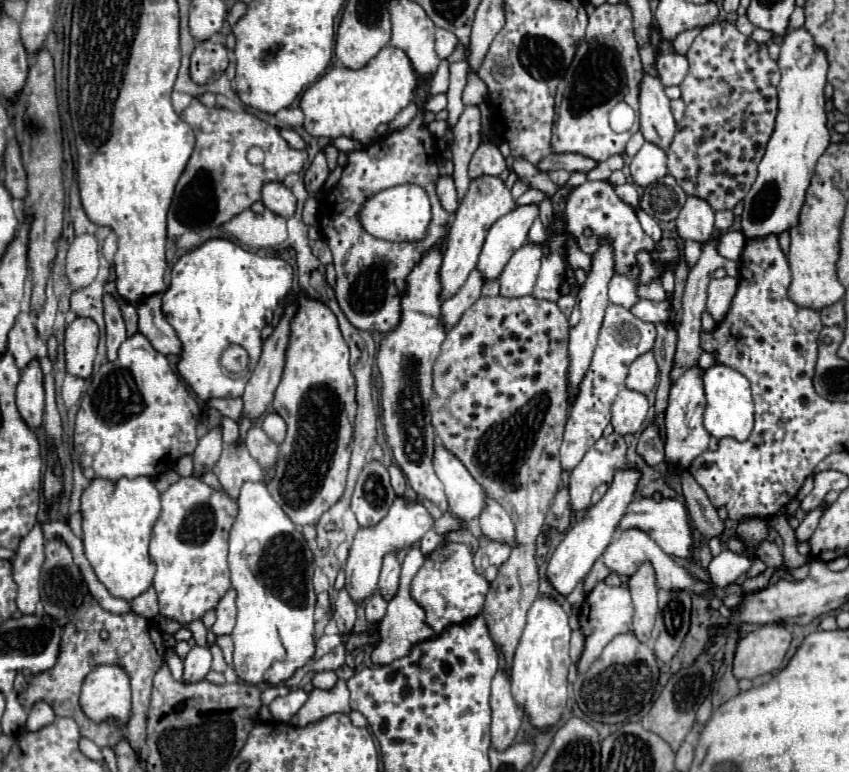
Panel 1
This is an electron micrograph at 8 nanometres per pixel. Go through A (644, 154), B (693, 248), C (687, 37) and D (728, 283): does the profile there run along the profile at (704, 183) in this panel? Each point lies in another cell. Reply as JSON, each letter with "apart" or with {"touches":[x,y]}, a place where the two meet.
{"A":{"touches":[666,162]},"B":"apart","C":{"touches":[694,40]},"D":"apart"}

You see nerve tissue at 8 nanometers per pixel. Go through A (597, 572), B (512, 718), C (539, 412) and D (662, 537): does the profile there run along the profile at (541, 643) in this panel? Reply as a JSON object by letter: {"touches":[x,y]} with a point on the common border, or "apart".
{"A":"apart","B":{"touches":[512,694]},"C":{"touches":[522,632]},"D":"apart"}

